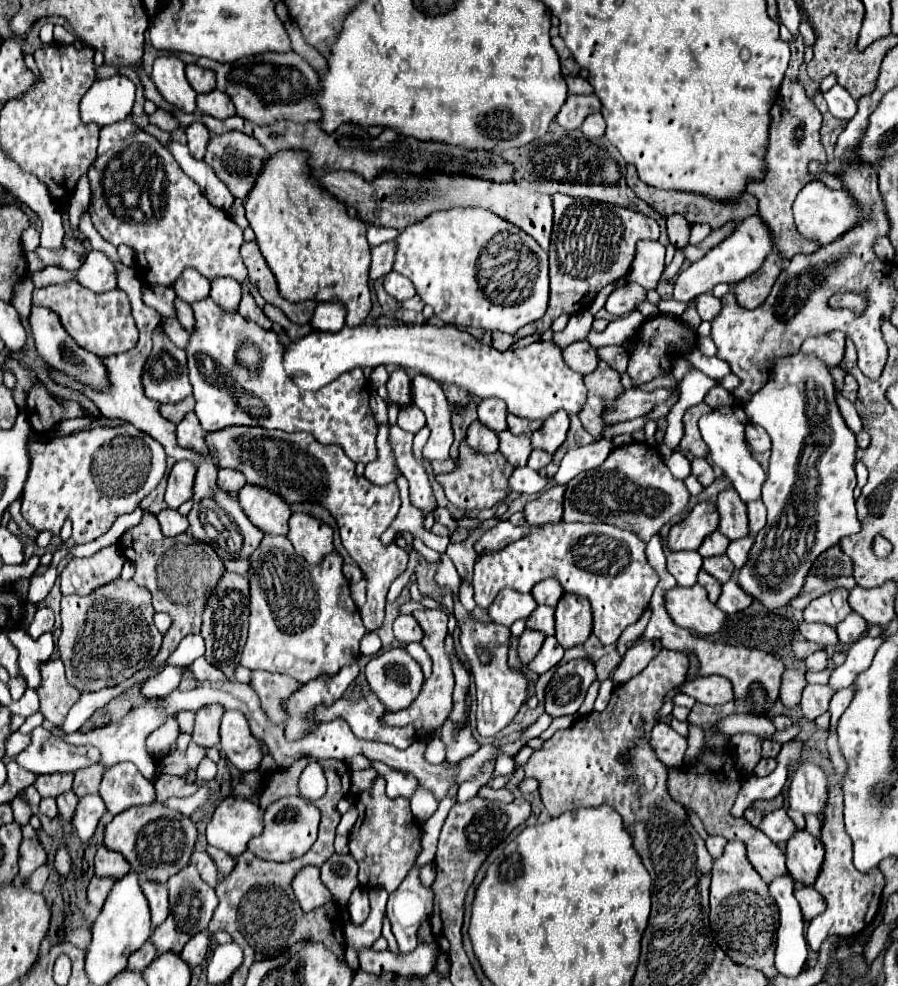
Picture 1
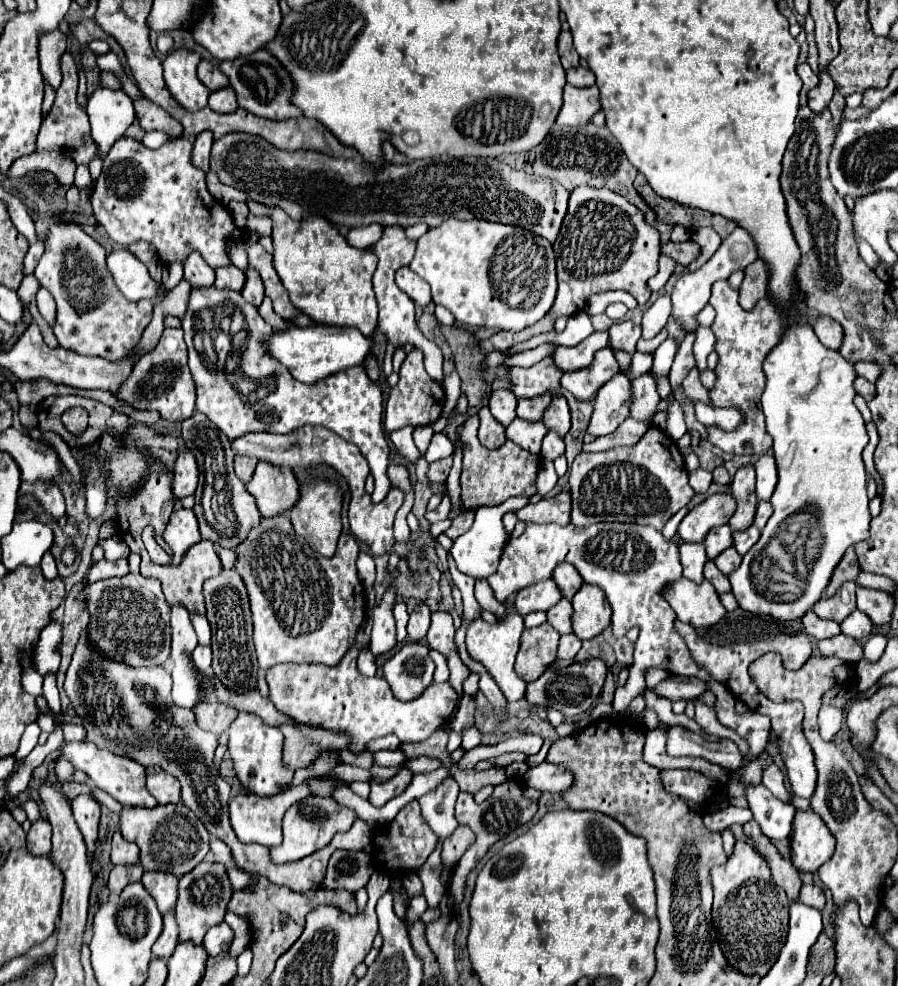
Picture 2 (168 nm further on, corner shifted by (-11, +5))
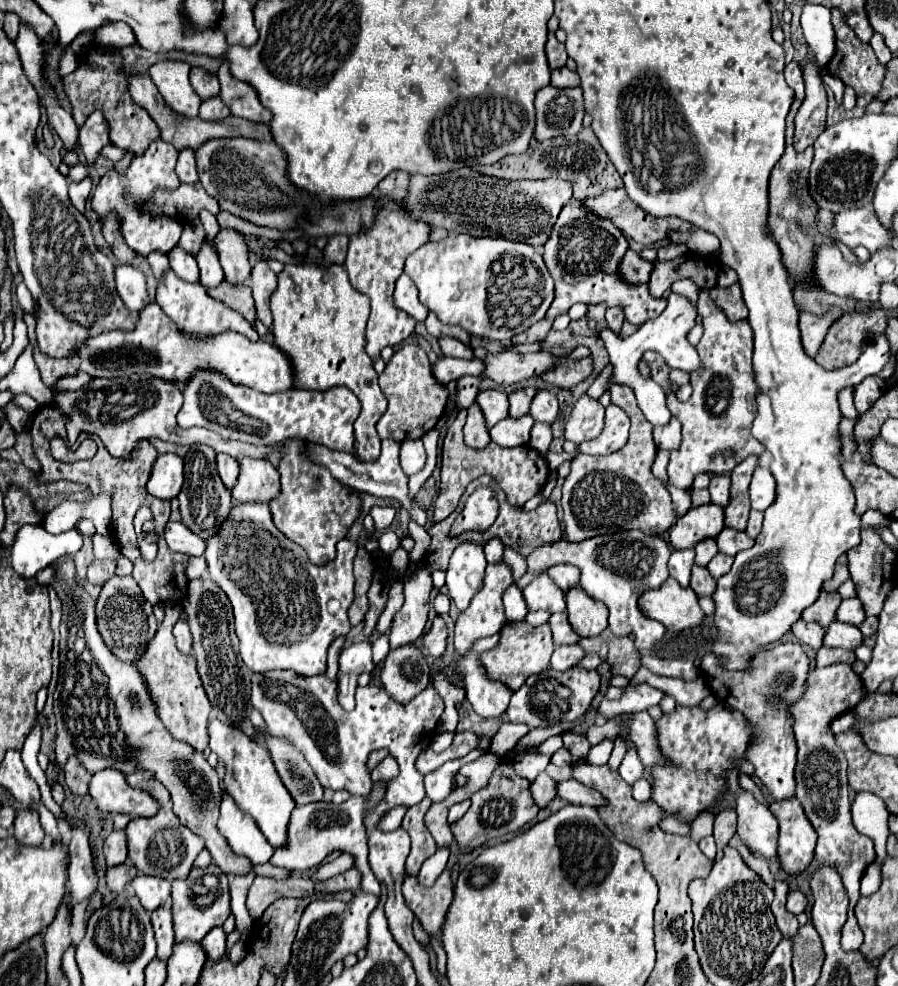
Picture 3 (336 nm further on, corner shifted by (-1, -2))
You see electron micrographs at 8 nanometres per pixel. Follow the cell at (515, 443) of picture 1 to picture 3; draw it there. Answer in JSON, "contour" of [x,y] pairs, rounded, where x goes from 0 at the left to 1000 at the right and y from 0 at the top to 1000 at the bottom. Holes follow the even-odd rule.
{"contour":[[[587,420],[582,422],[582,426],[569,426],[562,424],[560,428],[551,430],[545,438],[547,438],[547,446],[560,454],[576,454],[576,452],[585,452],[589,448],[589,438],[594,432],[594,424]]]}

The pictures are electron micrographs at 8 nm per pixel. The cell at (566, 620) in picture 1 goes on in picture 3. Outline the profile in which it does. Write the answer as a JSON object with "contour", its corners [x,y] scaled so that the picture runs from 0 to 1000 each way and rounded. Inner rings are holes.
{"contour":[[[638,594],[629,600],[634,633],[645,647],[667,645],[676,637],[676,617],[667,609],[654,604],[649,596]]]}

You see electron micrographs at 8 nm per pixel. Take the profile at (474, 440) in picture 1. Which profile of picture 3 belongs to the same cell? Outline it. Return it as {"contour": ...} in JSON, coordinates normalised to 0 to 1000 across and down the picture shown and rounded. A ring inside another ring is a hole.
{"contour":[[[527,410],[524,414],[520,414],[520,418],[522,418],[522,422],[520,422],[520,428],[518,428],[518,434],[516,434],[516,438],[518,438],[518,450],[522,454],[536,456],[536,454],[540,454],[547,448],[545,436],[540,432],[540,424],[538,424],[536,414],[531,410]]]}

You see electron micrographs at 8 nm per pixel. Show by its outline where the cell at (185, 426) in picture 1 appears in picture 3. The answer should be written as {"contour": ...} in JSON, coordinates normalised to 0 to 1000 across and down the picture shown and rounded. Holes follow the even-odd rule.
{"contour":[[[215,450],[210,452],[208,460],[206,460],[206,489],[204,495],[199,499],[199,509],[202,509],[202,529],[215,538],[222,546],[226,546],[228,550],[233,546],[237,546],[244,535],[251,531],[251,527],[255,525],[262,509],[257,505],[257,499],[251,495],[251,491],[246,489],[244,481],[242,481],[242,458],[231,452],[231,450]]]}

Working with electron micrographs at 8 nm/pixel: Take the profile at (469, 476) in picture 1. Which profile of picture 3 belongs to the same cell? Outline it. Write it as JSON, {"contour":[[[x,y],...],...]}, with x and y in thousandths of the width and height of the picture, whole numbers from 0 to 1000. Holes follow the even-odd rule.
{"contour":[[[511,416],[509,424],[500,430],[498,434],[498,442],[493,448],[493,475],[491,475],[491,491],[489,491],[489,503],[484,509],[484,519],[482,519],[482,527],[491,529],[496,527],[511,511],[511,505],[516,503],[520,491],[538,481],[545,481],[553,487],[556,495],[565,501],[565,509],[569,513],[582,513],[589,505],[594,505],[596,501],[602,499],[602,495],[607,493],[609,485],[611,485],[611,473],[609,467],[582,452],[582,454],[558,454],[551,448],[547,448],[542,454],[538,456],[524,456],[518,452],[516,448],[516,430],[518,430],[518,416]]]}

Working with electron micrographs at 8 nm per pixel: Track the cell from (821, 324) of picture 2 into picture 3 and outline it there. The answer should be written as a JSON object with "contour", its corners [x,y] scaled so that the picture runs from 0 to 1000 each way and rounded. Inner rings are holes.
{"contour":[[[928,312],[921,320],[908,320],[908,318],[899,318],[899,316],[890,318],[892,347],[894,347],[894,353],[896,353],[899,361],[908,363],[908,359],[912,357],[912,353],[919,345],[919,339],[923,335],[925,325],[934,325],[937,318],[939,316],[934,316],[934,312]]]}

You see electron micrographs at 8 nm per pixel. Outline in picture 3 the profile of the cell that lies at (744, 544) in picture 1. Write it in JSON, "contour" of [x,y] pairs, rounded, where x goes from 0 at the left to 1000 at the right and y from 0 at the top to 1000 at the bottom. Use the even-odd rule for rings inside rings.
{"contour":[[[805,535],[796,548],[798,548],[801,560],[810,564],[818,564],[823,558],[832,558],[839,554],[839,548],[830,540],[814,538],[814,535]]]}

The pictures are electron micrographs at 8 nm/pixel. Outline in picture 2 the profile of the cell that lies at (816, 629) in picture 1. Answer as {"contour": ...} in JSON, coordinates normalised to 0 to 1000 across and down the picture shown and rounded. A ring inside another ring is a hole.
{"contour":[[[899,620],[896,626],[892,628],[892,632],[894,632],[899,644],[908,646],[910,650],[914,650],[914,648],[923,648],[923,646],[930,646],[930,644],[937,642],[934,632],[930,632],[930,630],[921,630],[921,628],[912,628],[905,620]]]}

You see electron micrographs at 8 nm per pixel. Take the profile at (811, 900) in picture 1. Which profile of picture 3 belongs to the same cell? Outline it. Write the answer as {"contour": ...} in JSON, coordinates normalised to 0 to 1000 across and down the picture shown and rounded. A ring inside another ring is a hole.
{"contour":[[[881,903],[876,909],[876,923],[888,929],[896,925],[896,921],[899,921],[899,909],[892,903]]]}

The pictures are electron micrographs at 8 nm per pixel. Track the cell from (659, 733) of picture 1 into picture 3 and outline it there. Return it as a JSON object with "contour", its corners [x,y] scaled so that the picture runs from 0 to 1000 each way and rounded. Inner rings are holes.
{"contour":[[[703,757],[703,759],[698,761],[698,765],[696,765],[696,769],[694,769],[692,777],[689,777],[689,785],[694,787],[694,791],[696,791],[698,795],[705,795],[707,791],[718,789],[718,777],[714,775],[707,757]]]}

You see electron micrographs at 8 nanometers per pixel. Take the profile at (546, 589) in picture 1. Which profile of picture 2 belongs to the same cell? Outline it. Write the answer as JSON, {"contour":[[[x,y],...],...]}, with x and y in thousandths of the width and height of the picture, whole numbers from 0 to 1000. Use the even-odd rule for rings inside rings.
{"contour":[[[631,571],[620,573],[620,577],[616,579],[616,587],[622,593],[629,608],[636,608],[643,601],[643,597],[649,593],[647,583],[643,581],[643,577],[638,577],[638,573],[631,573]]]}

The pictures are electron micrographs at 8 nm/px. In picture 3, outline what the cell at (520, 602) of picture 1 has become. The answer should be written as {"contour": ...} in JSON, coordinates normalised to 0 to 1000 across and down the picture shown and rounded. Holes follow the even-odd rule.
{"contour":[[[598,584],[585,598],[582,606],[587,611],[589,621],[596,619],[611,619],[611,621],[627,621],[629,619],[629,602],[622,594],[609,584]]]}

